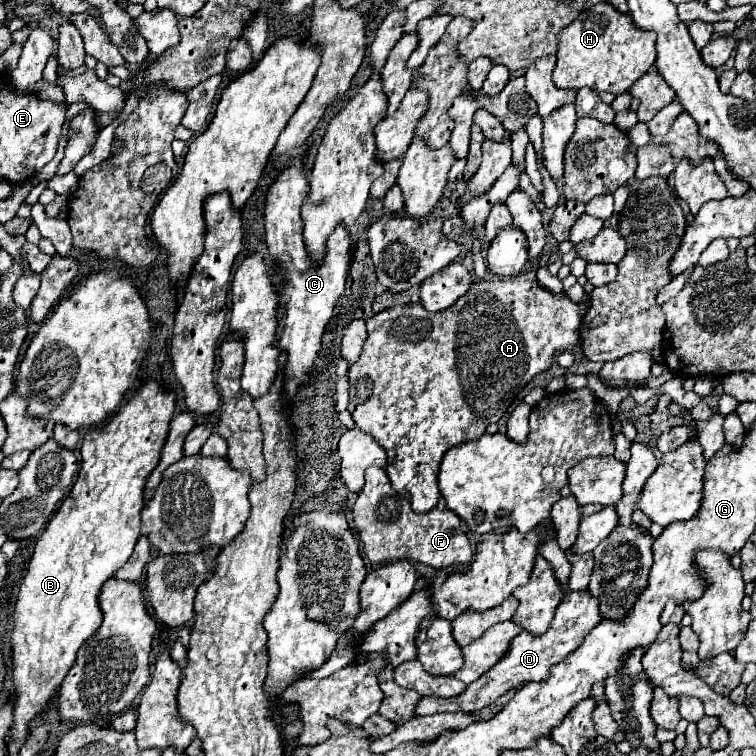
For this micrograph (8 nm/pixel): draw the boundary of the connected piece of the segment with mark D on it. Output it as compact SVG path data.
M570 593L560 607L556 609L556 615L550 623L550 629L544 635L530 635L528 631L520 631L516 639L512 639L512 647L508 649L508 655L492 667L492 671L484 673L480 679L470 683L464 693L452 699L440 699L440 697L420 697L414 709L414 717L434 715L434 713L472 713L488 707L494 703L500 695L508 693L510 689L518 689L530 681L544 681L548 679L548 671L552 665L564 661L572 651L576 651L584 637L600 623L600 611L598 611L598 599L586 593Z

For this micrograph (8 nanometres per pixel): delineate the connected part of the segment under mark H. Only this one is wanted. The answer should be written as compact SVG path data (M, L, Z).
M596 3L586 9L572 25L564 27L558 37L558 63L554 69L554 85L558 89L594 87L596 91L624 93L642 77L656 61L654 31L638 29L630 15L616 11L610 3Z

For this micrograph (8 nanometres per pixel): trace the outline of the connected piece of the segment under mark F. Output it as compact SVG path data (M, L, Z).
M380 467L366 469L366 485L354 503L352 515L354 527L364 543L364 553L376 565L408 559L440 569L454 563L468 563L472 559L470 541L462 531L460 517L450 509L440 511L438 507L424 515L414 513L410 503L392 489L386 471Z

